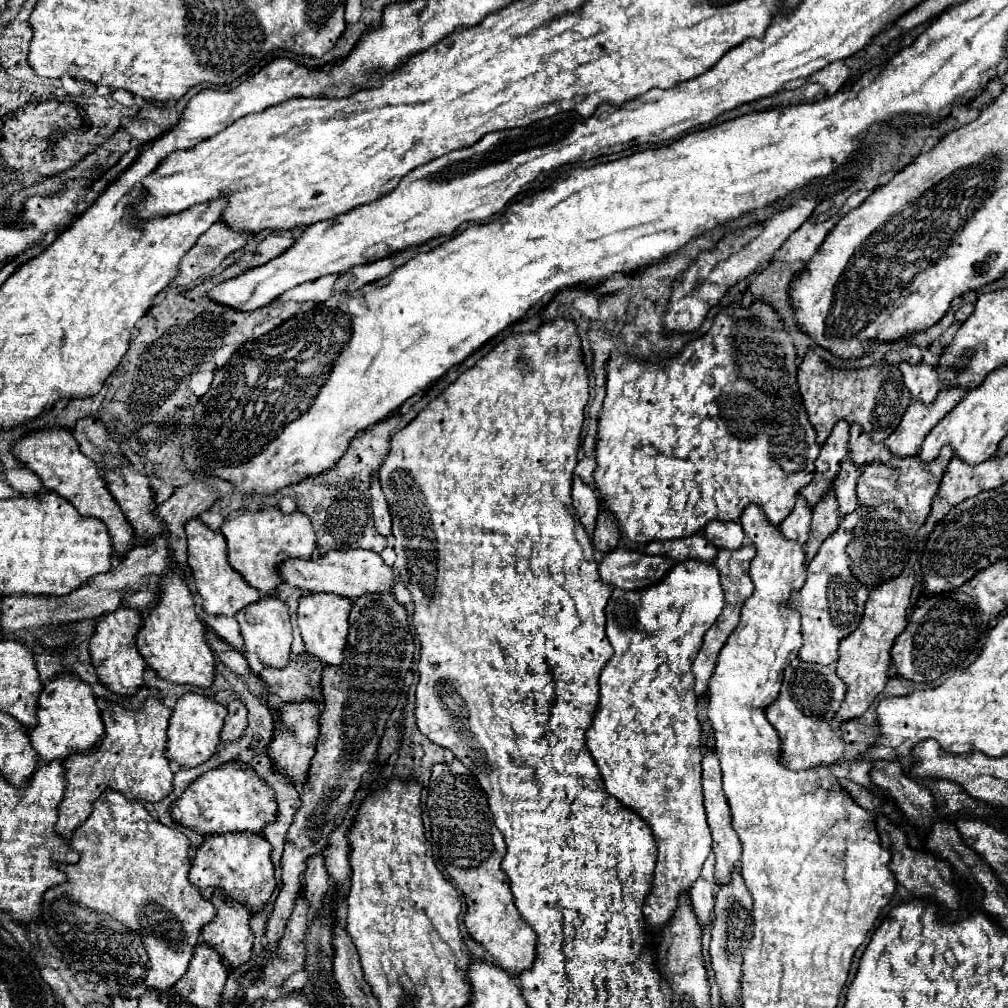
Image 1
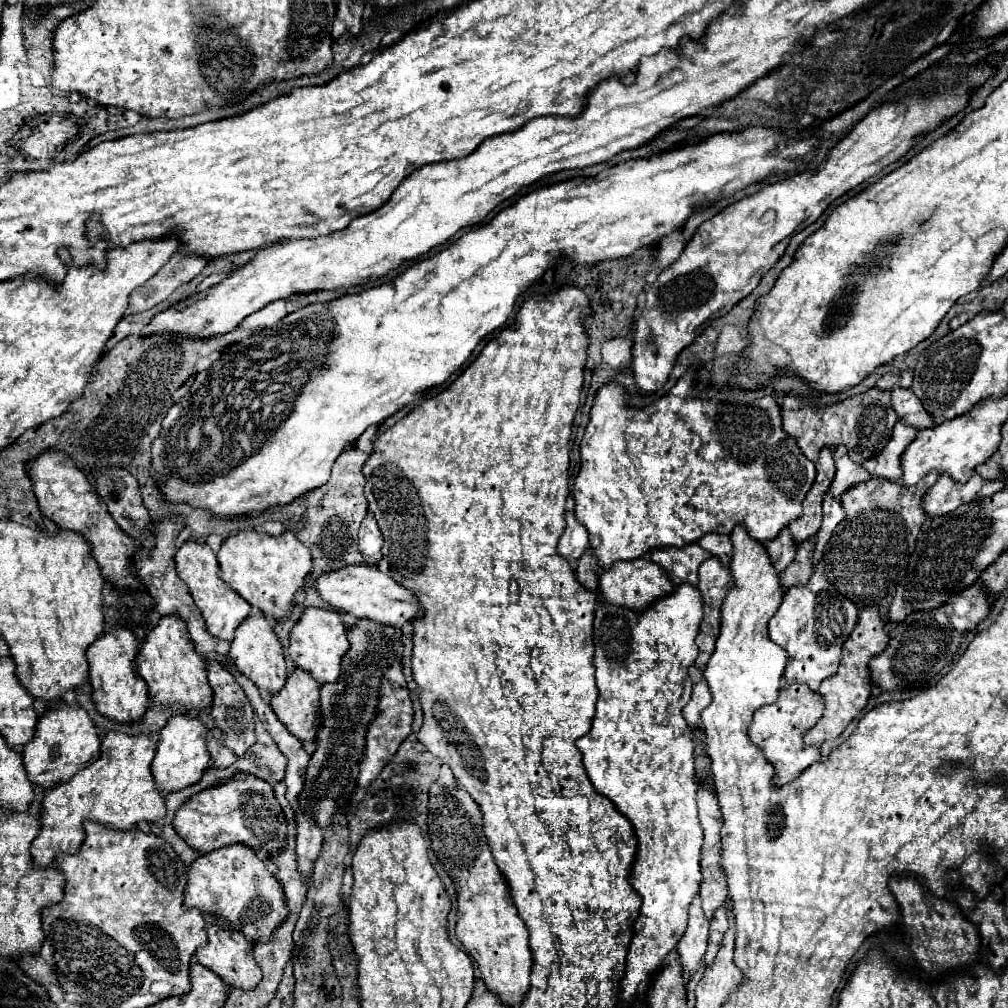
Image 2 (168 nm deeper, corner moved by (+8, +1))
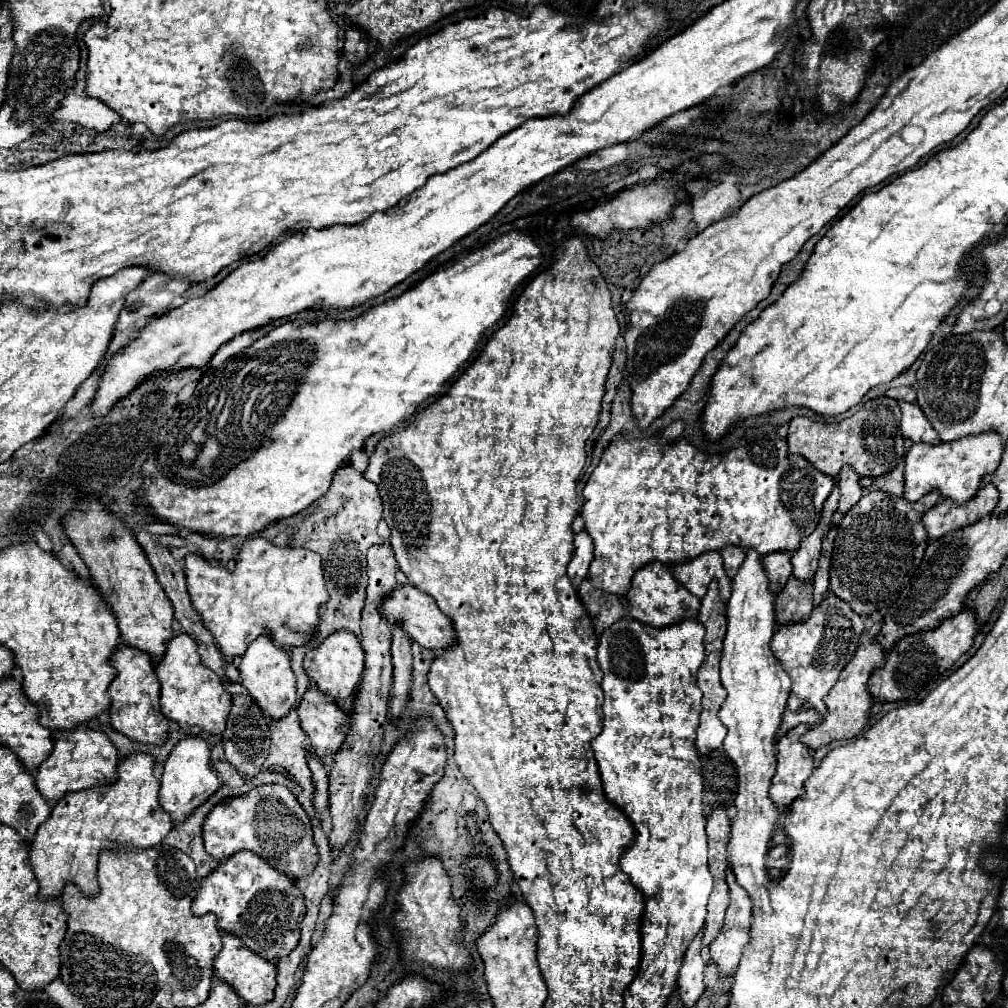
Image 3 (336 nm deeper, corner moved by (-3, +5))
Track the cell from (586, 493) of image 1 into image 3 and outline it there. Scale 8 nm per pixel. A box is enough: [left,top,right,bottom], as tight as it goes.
[568,531,594,589]

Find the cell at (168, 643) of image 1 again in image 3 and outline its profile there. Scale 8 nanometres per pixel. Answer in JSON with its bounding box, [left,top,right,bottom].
[156,635,232,735]

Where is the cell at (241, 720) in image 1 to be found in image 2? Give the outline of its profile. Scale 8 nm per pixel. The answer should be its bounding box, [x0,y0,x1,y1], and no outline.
[207,729,237,767]

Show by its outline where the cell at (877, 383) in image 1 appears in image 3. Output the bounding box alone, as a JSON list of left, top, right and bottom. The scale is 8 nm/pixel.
[788,397,904,477]

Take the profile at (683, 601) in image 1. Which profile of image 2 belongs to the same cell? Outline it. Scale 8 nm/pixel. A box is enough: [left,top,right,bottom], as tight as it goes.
[577,583,703,1007]

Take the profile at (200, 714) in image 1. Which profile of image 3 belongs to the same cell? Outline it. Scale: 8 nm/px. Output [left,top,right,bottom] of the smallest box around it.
[160,737,220,825]

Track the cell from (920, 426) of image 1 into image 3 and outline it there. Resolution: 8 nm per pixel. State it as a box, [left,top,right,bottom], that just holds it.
[860,465,904,497]

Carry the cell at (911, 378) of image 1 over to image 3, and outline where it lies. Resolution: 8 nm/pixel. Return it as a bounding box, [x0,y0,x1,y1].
[900,401,940,443]

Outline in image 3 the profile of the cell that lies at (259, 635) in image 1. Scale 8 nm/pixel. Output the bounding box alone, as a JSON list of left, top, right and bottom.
[240,635,296,721]

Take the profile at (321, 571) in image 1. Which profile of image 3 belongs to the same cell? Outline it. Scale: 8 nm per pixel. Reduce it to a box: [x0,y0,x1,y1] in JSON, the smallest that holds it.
[382,587,456,651]

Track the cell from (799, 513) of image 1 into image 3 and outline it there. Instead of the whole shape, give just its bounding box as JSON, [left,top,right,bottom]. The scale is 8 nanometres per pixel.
[762,555,792,595]

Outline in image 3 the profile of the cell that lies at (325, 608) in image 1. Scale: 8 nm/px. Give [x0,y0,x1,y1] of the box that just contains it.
[304,631,364,703]

